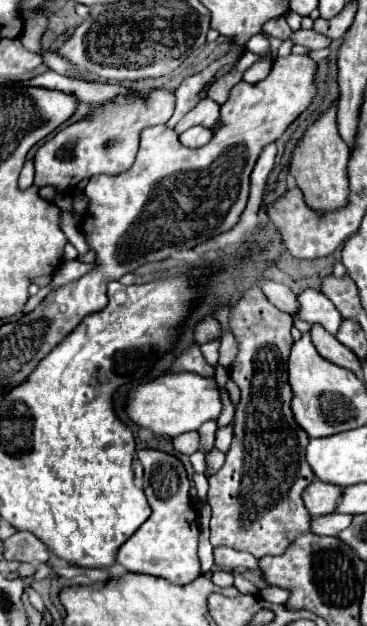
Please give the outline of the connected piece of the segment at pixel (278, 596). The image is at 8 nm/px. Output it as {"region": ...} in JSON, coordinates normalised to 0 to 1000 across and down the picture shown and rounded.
{"region":[[[730,935],[714,942],[714,955],[730,962],[777,963],[785,958],[790,947],[774,941]]]}

